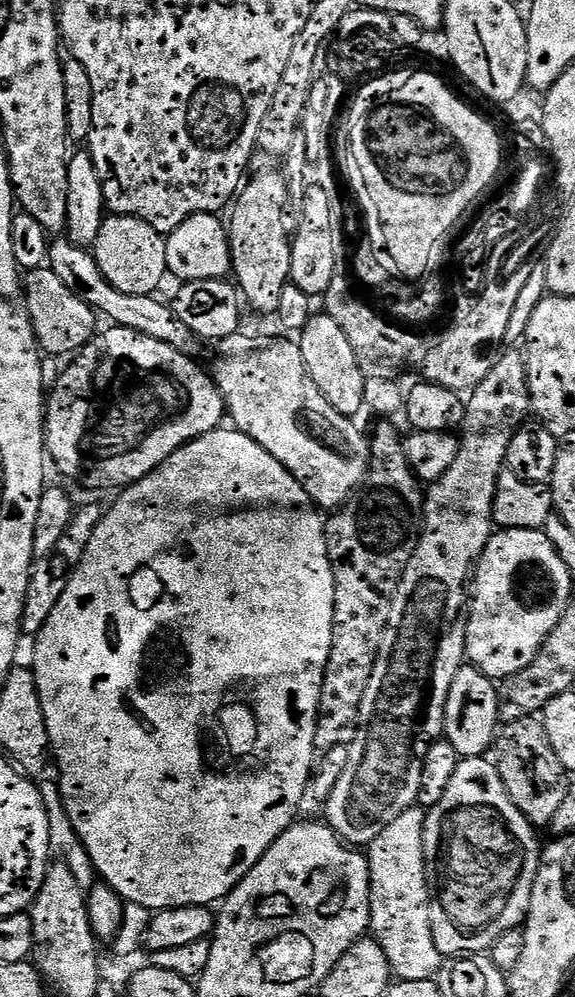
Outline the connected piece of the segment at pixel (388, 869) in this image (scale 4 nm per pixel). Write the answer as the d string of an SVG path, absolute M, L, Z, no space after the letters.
M402 856L375 859L369 864L372 872L370 932L391 963L393 975L399 981L433 979L442 964L442 954L433 930L434 910L427 888L427 860Z

